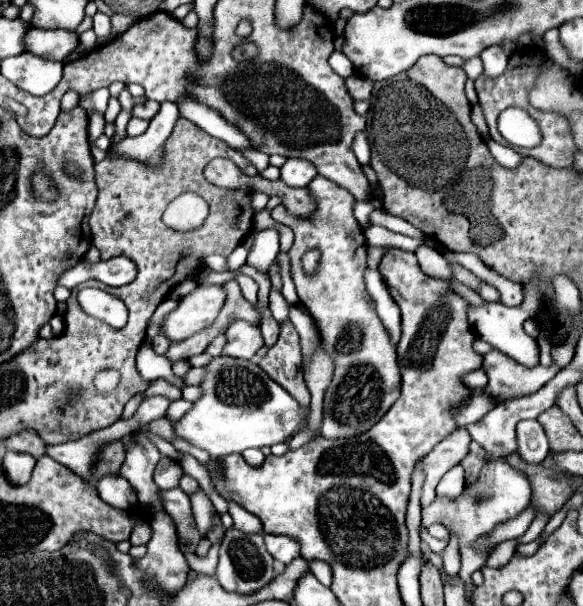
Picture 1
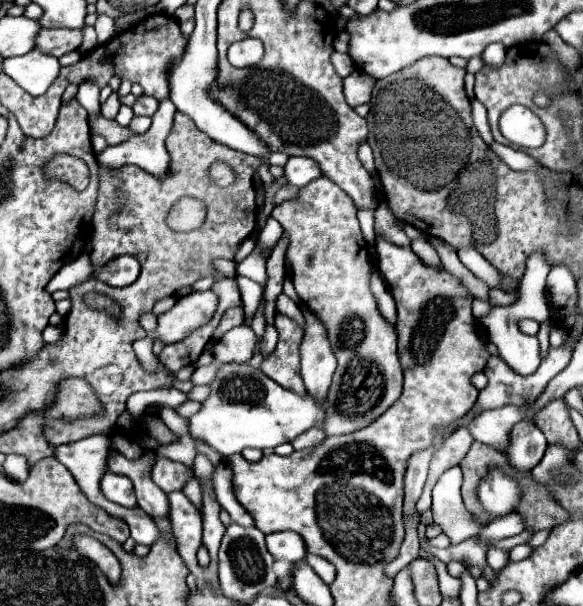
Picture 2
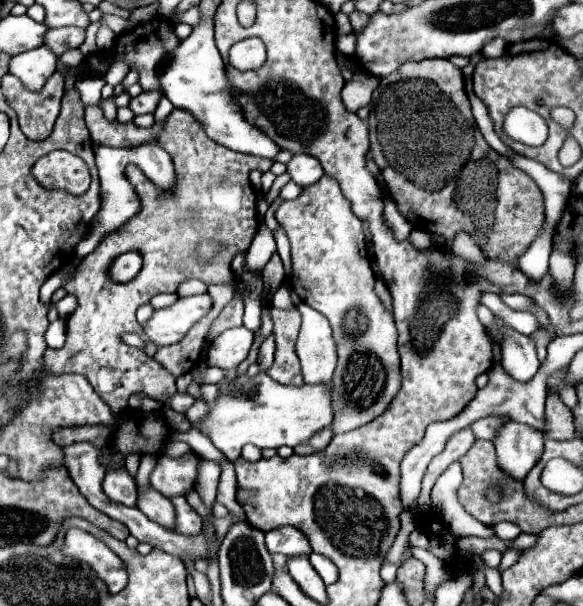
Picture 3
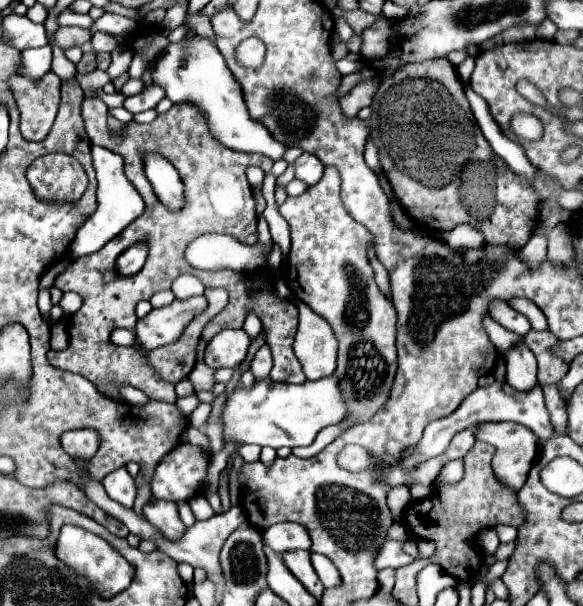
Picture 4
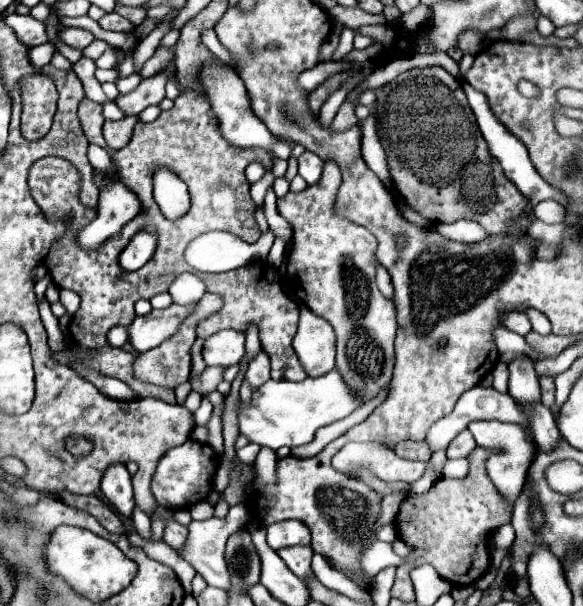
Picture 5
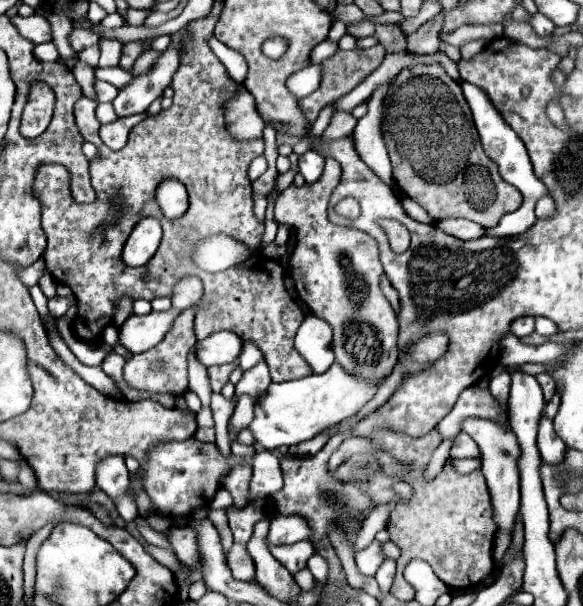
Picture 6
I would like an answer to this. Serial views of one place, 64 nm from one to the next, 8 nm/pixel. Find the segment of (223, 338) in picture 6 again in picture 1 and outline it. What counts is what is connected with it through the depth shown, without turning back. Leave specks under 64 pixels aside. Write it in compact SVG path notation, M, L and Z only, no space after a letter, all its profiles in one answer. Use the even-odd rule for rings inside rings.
M238 320L226 330L226 346L224 346L222 354L230 356L230 358L250 360L258 352L260 346L262 346L260 328Z

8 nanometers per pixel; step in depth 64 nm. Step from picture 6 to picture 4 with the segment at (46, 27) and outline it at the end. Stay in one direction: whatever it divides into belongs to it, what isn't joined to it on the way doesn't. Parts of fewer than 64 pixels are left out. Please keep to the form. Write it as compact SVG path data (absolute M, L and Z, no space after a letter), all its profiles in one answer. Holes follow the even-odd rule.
M10 14L2 20L2 26L4 26L4 34L10 38L12 46L18 48L18 50L48 44L44 24L36 24L36 22L28 20L26 16Z

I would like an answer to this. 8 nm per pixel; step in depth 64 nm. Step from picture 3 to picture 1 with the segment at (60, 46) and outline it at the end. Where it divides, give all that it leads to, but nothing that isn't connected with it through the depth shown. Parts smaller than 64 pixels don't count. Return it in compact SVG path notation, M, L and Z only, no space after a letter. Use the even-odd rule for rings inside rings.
M30 28L26 36L28 52L42 58L50 58L50 60L62 62L76 46L78 46L78 34L70 30Z

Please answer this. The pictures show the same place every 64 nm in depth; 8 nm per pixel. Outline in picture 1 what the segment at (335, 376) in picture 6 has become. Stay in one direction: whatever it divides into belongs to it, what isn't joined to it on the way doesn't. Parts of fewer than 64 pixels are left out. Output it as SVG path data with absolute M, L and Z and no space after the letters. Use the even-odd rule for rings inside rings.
M226 356L214 358L206 366L202 390L202 398L196 400L194 408L174 424L174 432L178 438L202 448L212 457L288 442L298 426L306 424L310 416L310 408L300 406L252 360L236 360Z

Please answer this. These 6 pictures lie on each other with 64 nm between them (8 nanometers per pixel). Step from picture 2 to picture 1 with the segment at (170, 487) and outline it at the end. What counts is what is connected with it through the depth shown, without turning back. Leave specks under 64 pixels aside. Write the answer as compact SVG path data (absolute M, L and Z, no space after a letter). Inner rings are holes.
M160 458L156 470L154 470L154 482L160 490L172 490L180 484L180 478L184 476L184 470L178 462L170 458Z

